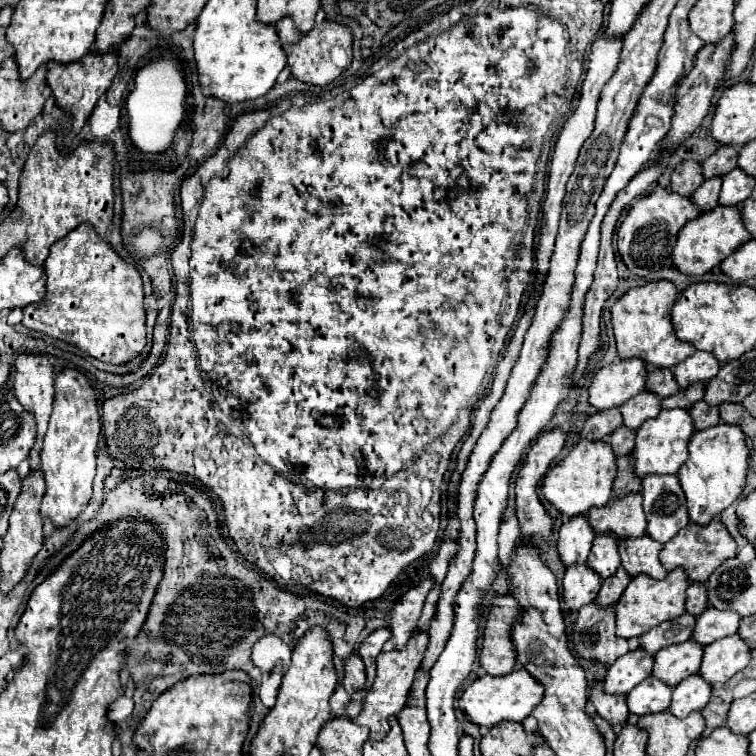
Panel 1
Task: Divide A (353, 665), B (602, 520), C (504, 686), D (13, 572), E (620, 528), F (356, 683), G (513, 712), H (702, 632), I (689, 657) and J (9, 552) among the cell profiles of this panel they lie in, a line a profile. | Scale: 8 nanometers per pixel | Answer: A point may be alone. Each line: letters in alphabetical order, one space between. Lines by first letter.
A F
B E
C G
D J
H
I

